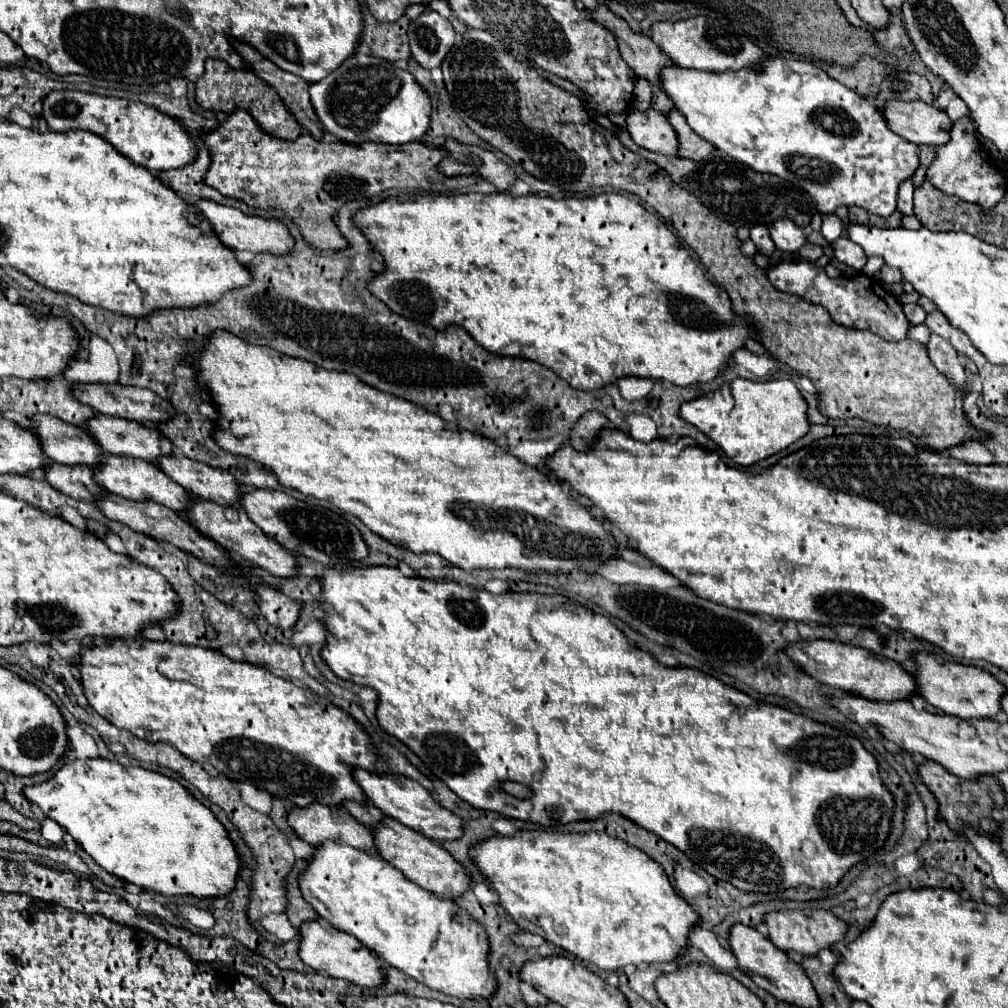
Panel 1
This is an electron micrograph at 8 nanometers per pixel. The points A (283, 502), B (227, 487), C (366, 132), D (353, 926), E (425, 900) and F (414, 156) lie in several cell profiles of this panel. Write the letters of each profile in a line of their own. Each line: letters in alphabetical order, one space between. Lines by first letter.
A
B
C
D E
F

